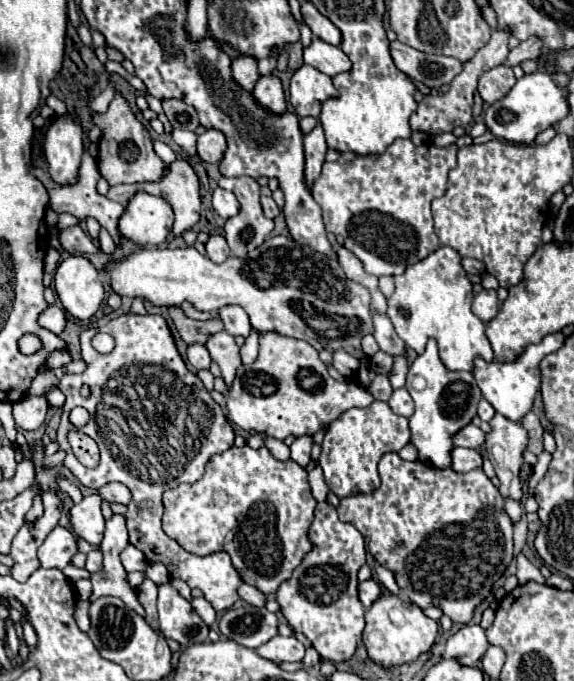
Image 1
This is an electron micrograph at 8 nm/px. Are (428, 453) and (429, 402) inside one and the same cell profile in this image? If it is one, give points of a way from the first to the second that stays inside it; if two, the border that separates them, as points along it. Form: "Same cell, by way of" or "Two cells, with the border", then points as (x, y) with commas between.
Same cell, by way of (436, 427)

